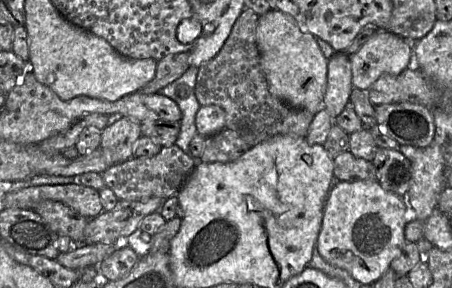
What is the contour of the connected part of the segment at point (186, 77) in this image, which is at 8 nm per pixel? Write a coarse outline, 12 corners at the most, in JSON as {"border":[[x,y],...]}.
{"border":[[190,66],[159,91],[181,110],[175,145],[187,153],[197,134],[201,106],[195,95],[198,68]]}

